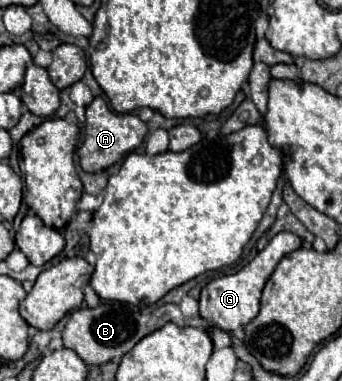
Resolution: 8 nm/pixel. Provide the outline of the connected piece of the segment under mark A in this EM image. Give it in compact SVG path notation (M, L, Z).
M95 98L87 106L87 126L84 128L84 139L79 148L79 164L85 172L101 172L115 162L119 162L125 154L133 152L141 146L147 134L147 124L139 120L135 114L117 114L113 112L103 98Z

